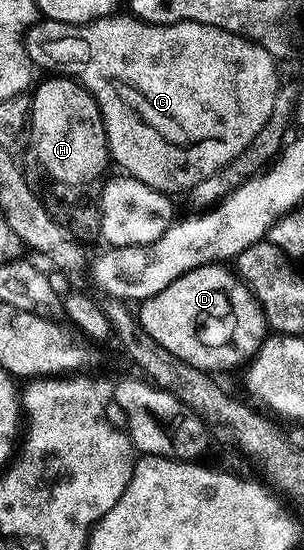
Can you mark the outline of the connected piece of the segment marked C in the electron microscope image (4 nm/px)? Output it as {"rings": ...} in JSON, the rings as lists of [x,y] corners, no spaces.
{"rings":[[[108,17],[106,19],[94,19],[92,23],[78,23],[69,25],[61,21],[40,18],[26,32],[26,47],[28,57],[36,68],[48,67],[49,72],[58,73],[60,76],[74,77],[80,86],[84,87],[100,107],[101,117],[104,121],[105,133],[110,158],[119,162],[124,172],[132,179],[141,181],[153,189],[164,193],[187,193],[199,182],[204,181],[210,175],[217,174],[223,167],[229,165],[232,156],[245,151],[253,137],[264,129],[273,111],[274,98],[281,86],[277,60],[269,54],[261,44],[248,39],[243,35],[227,32],[225,29],[215,28],[213,25],[199,24],[197,21],[181,20],[179,23],[147,23],[143,19],[128,17]]]}

